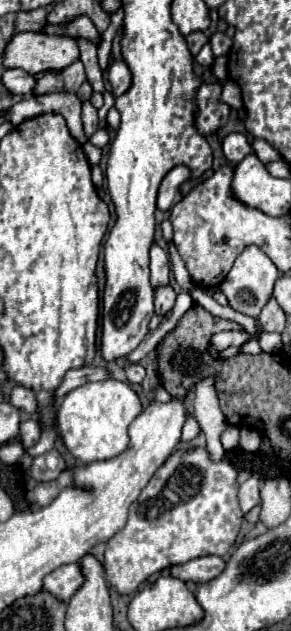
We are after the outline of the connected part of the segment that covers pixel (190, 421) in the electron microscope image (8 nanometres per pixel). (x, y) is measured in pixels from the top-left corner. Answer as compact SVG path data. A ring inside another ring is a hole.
M194 417L188 418L182 430L182 442L190 442L200 434L200 424Z

